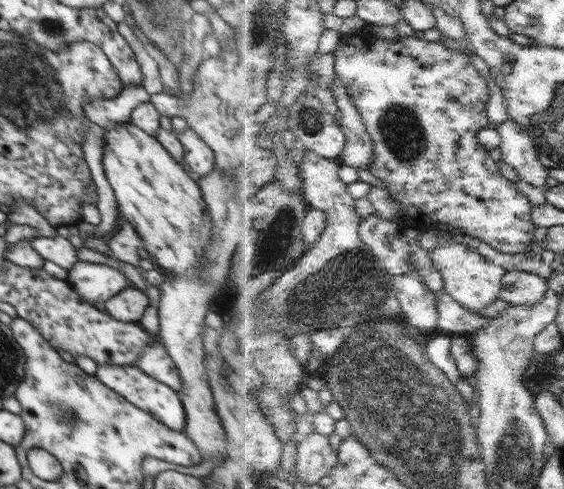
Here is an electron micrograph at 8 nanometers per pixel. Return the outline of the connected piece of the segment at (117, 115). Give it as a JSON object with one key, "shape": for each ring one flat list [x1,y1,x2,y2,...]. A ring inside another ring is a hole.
{"shape":[[128,87,121,91,114,98,93,98,85,101,83,106,85,117,94,124,104,128,113,128,123,122,131,122,132,111,144,102,148,102,150,93,144,87]]}

